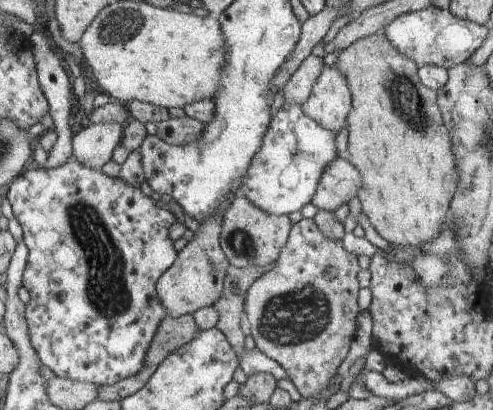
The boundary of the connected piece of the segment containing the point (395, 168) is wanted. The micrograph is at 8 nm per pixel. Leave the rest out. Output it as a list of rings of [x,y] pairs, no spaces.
[[[385,32],[368,36],[342,50],[334,64],[347,78],[352,90],[353,106],[348,116],[347,158],[361,173],[358,198],[362,212],[376,232],[391,244],[426,248],[443,231],[444,220],[461,180],[452,134],[445,124],[438,103],[438,92],[427,88],[421,80],[418,65],[395,48]]]

